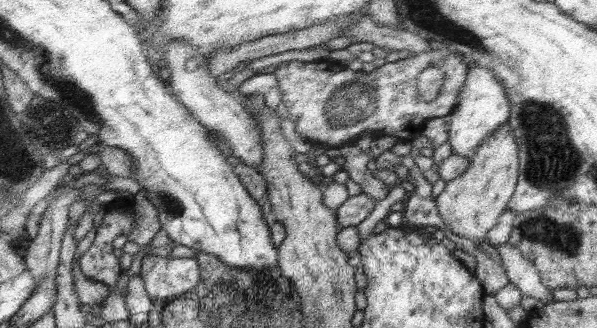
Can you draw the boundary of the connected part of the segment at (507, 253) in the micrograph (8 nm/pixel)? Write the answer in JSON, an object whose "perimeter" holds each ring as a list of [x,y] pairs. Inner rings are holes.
{"perimeter":[[[510,243],[497,244],[493,247],[501,256],[501,264],[505,268],[509,283],[520,289],[523,296],[536,298],[540,305],[553,301],[551,290],[541,283],[538,269],[528,257],[518,250],[518,247]]]}

